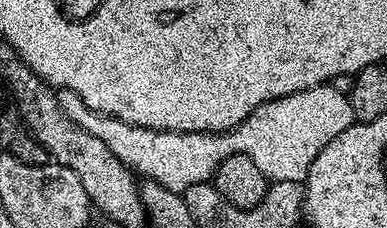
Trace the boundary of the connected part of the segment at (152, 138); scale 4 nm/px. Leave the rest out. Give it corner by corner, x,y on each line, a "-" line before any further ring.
332,84
315,86
313,89
302,90
301,93
289,94
283,98
277,98
261,105
251,116
245,117
241,125
234,127
232,131
158,131
148,127
131,127
129,121
121,121
117,117
109,117
89,109
81,97
72,91
56,90
57,105
73,125
81,125
85,133
92,137
98,137
109,145
109,153
113,153
132,172
146,179
157,181
157,185
165,185
165,189
182,192
191,185
201,185
214,180
215,170
225,161
225,157
244,155
249,157
265,173
268,180
274,181
303,181
309,173
309,165
338,133
344,132
353,122
356,122
353,113
350,96
343,90
339,91

